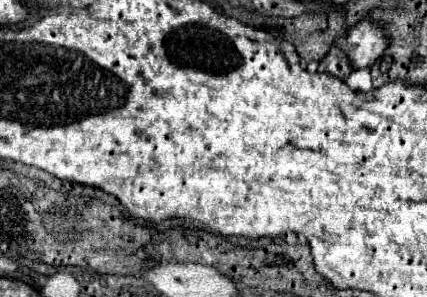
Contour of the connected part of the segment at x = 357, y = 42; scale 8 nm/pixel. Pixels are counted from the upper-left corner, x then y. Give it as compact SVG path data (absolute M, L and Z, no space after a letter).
M362 18L346 36L346 54L354 68L372 66L384 54L386 46L388 34L372 18Z

